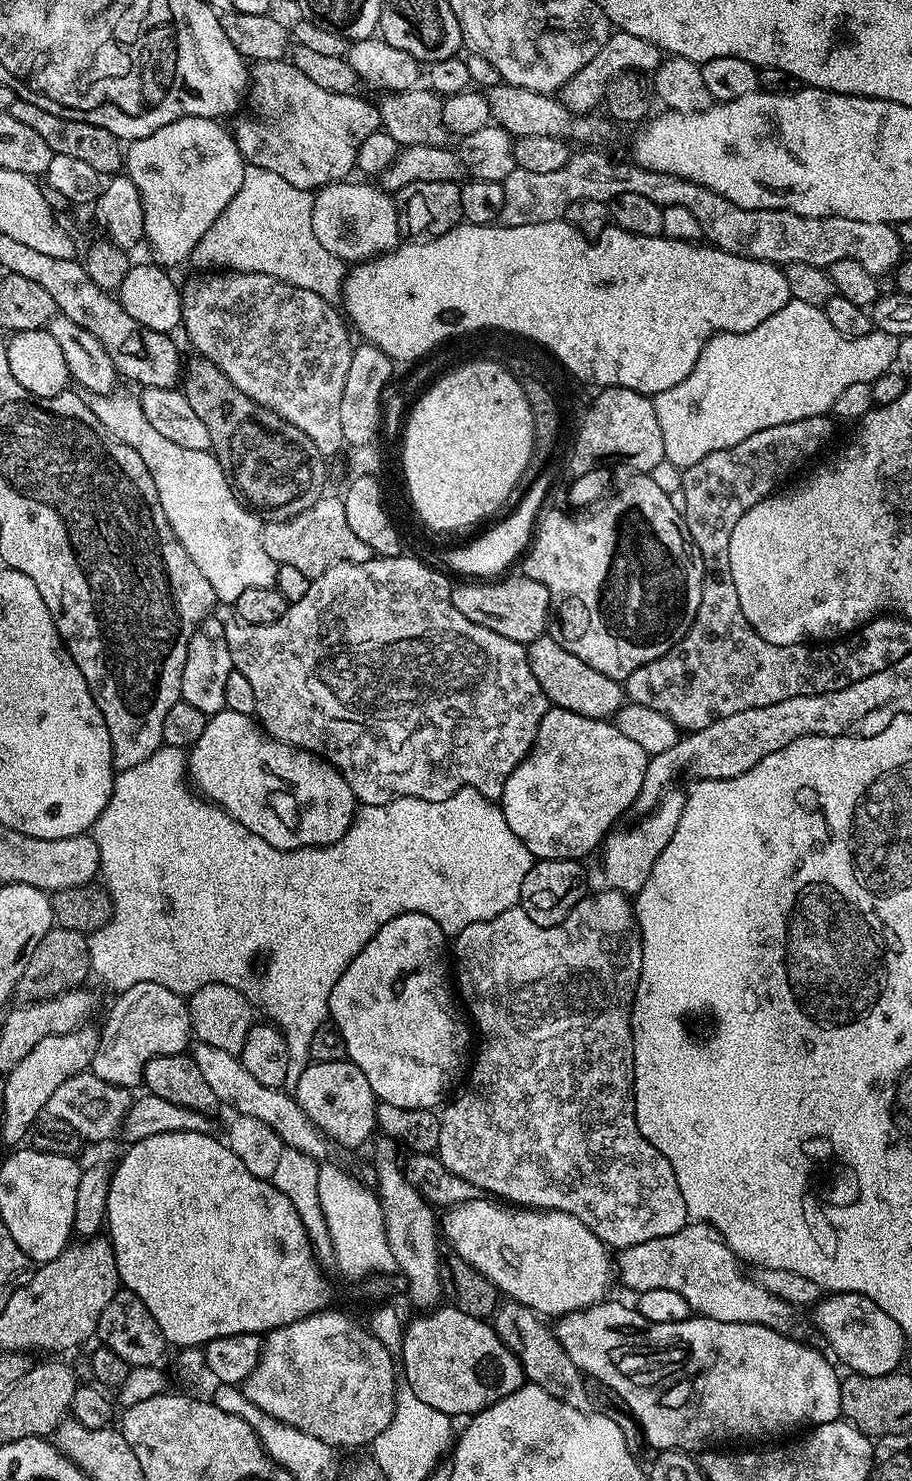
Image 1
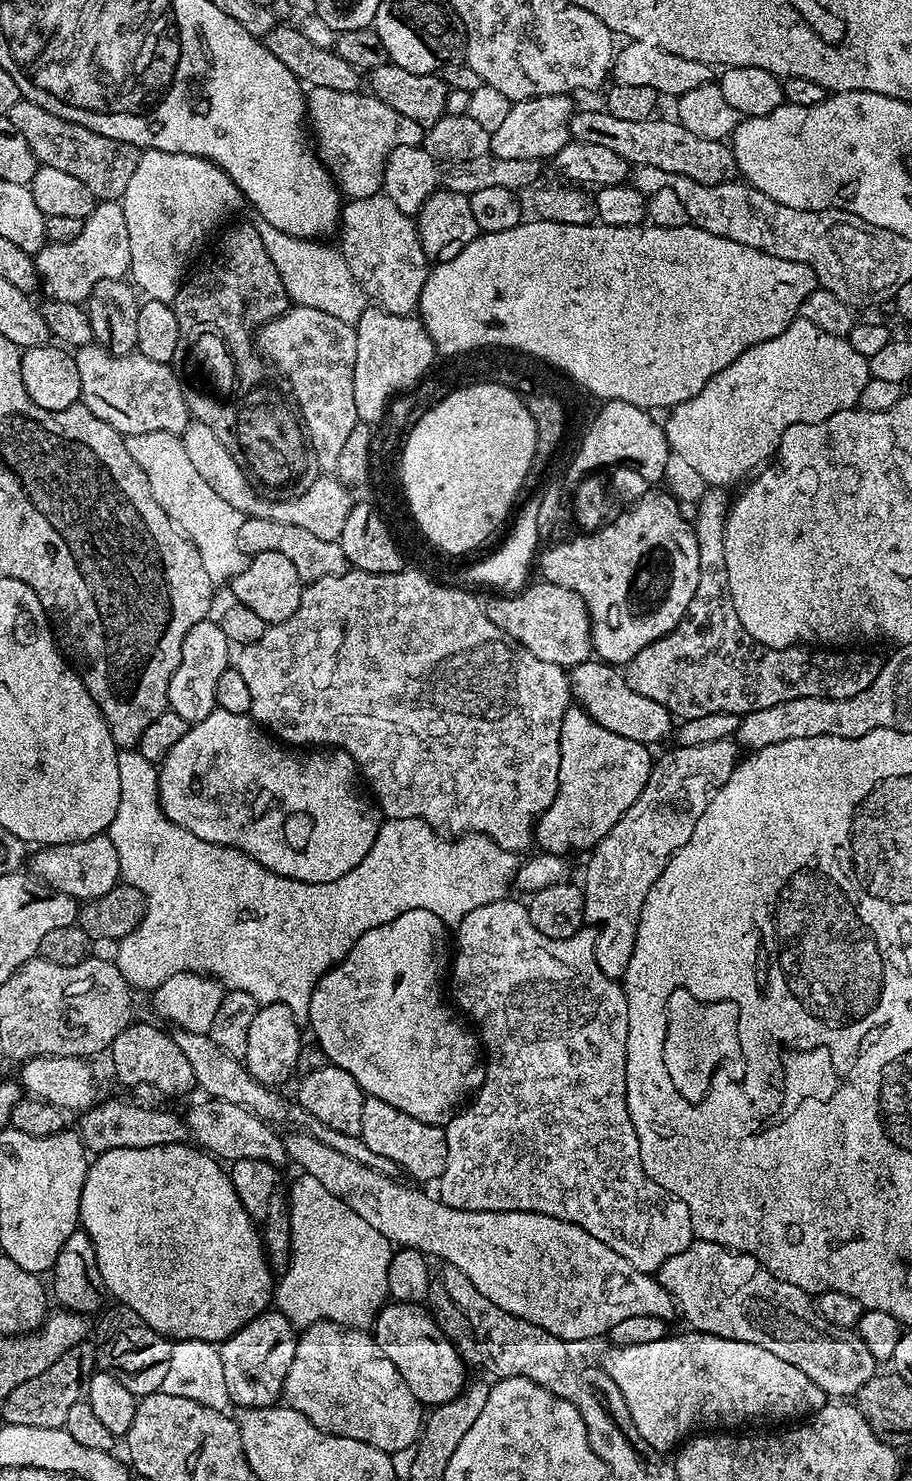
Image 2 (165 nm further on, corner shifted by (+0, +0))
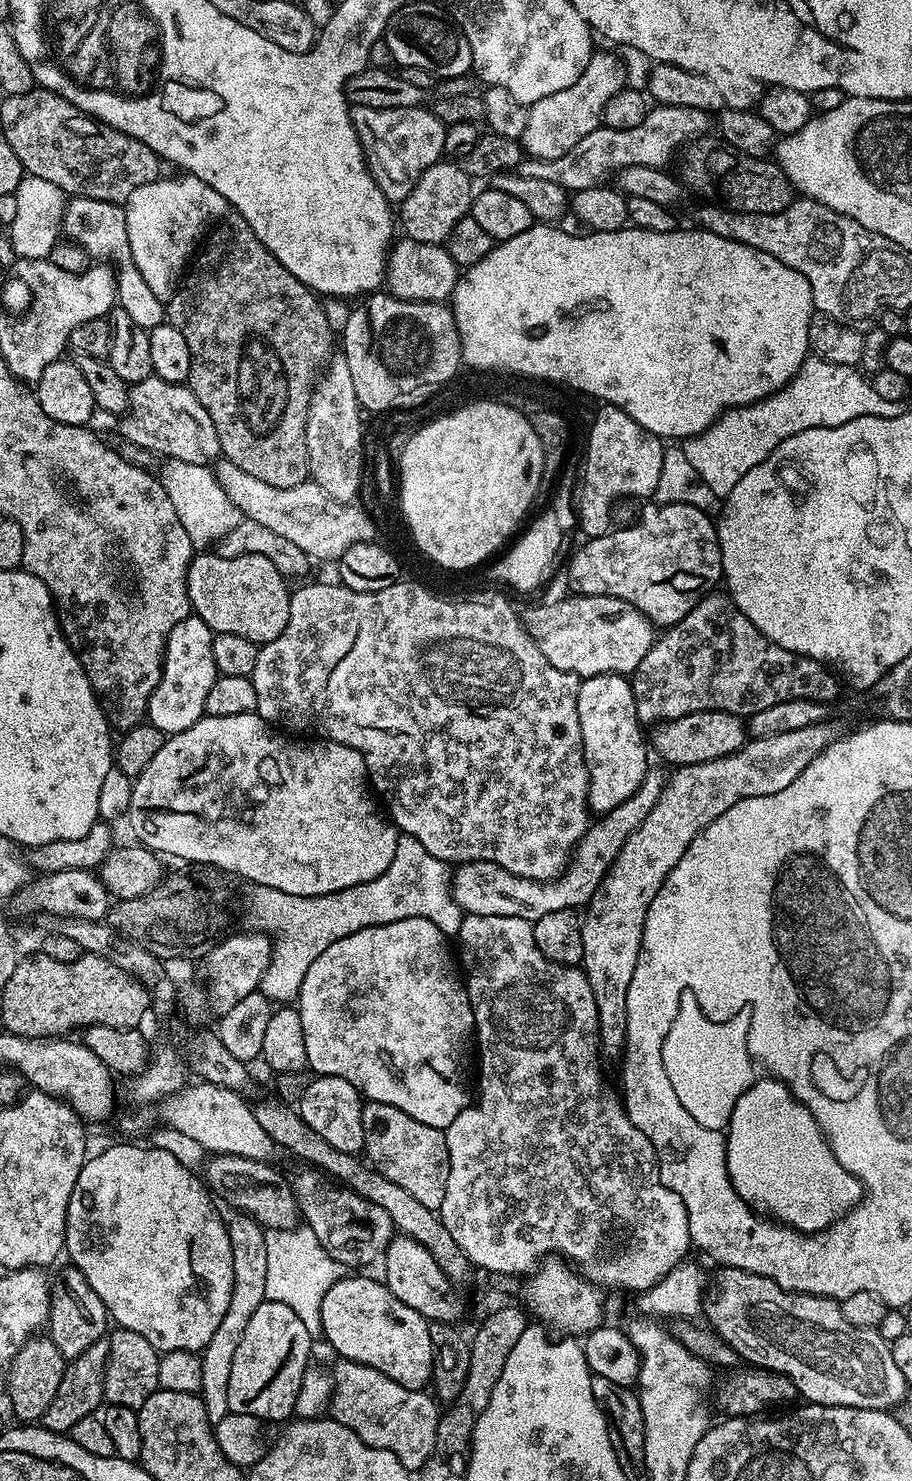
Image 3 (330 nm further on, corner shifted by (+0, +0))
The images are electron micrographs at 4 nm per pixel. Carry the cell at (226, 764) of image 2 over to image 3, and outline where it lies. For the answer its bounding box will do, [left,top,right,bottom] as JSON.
[128,714,398,896]

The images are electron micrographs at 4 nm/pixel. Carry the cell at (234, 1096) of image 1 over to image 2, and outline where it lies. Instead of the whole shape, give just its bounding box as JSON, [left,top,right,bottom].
[284,1130,677,1342]

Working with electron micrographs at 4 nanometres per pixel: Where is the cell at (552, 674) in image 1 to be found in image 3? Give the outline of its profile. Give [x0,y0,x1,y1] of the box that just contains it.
[650,712,746,766]

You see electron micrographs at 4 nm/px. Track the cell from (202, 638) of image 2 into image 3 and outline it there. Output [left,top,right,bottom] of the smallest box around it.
[147,614,217,734]

